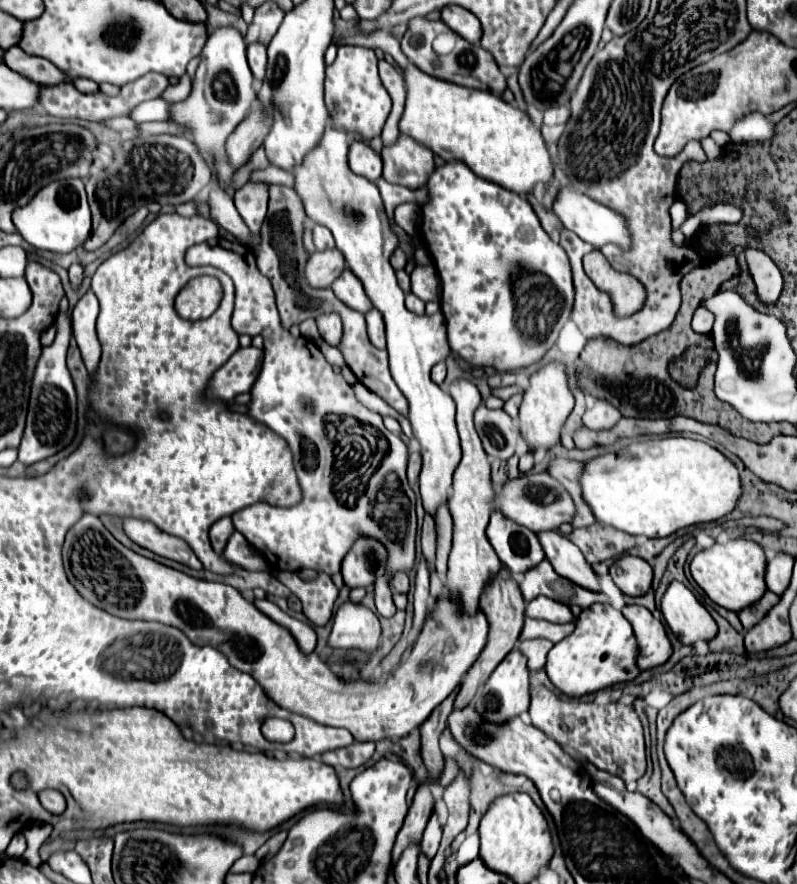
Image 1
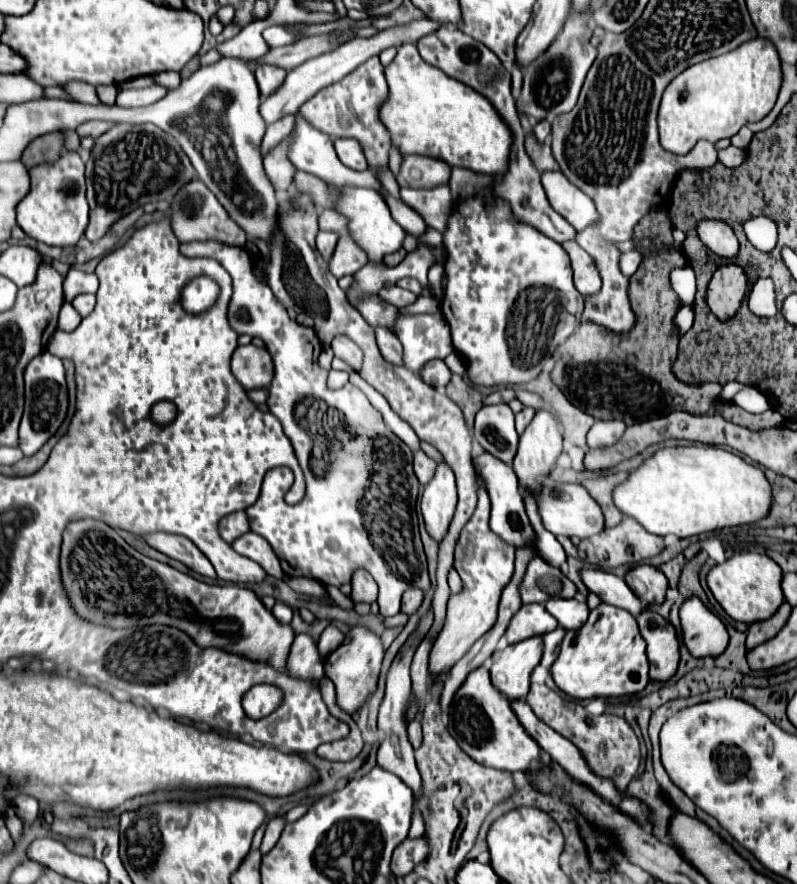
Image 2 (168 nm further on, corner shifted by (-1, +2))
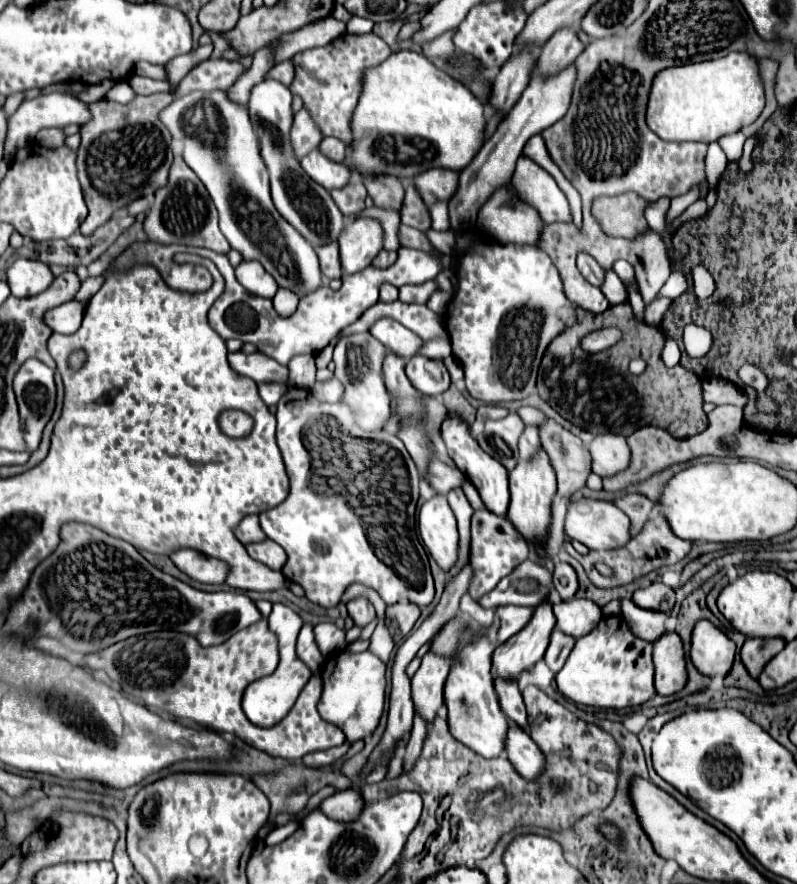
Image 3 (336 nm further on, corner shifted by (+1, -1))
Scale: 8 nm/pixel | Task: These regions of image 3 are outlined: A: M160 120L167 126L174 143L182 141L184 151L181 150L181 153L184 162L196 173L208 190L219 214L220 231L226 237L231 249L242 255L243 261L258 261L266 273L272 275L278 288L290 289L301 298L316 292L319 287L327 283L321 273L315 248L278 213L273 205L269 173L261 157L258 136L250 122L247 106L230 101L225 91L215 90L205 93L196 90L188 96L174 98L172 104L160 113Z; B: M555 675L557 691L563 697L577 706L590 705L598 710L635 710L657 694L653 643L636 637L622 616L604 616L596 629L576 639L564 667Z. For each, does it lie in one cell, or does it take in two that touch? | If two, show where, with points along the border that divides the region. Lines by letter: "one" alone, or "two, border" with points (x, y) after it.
A: one
B: one

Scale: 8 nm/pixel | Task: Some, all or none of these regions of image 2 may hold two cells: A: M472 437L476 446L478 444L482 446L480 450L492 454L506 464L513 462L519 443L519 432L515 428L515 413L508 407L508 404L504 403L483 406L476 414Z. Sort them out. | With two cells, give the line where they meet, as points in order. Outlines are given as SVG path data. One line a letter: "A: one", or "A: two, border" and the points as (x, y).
A: one

